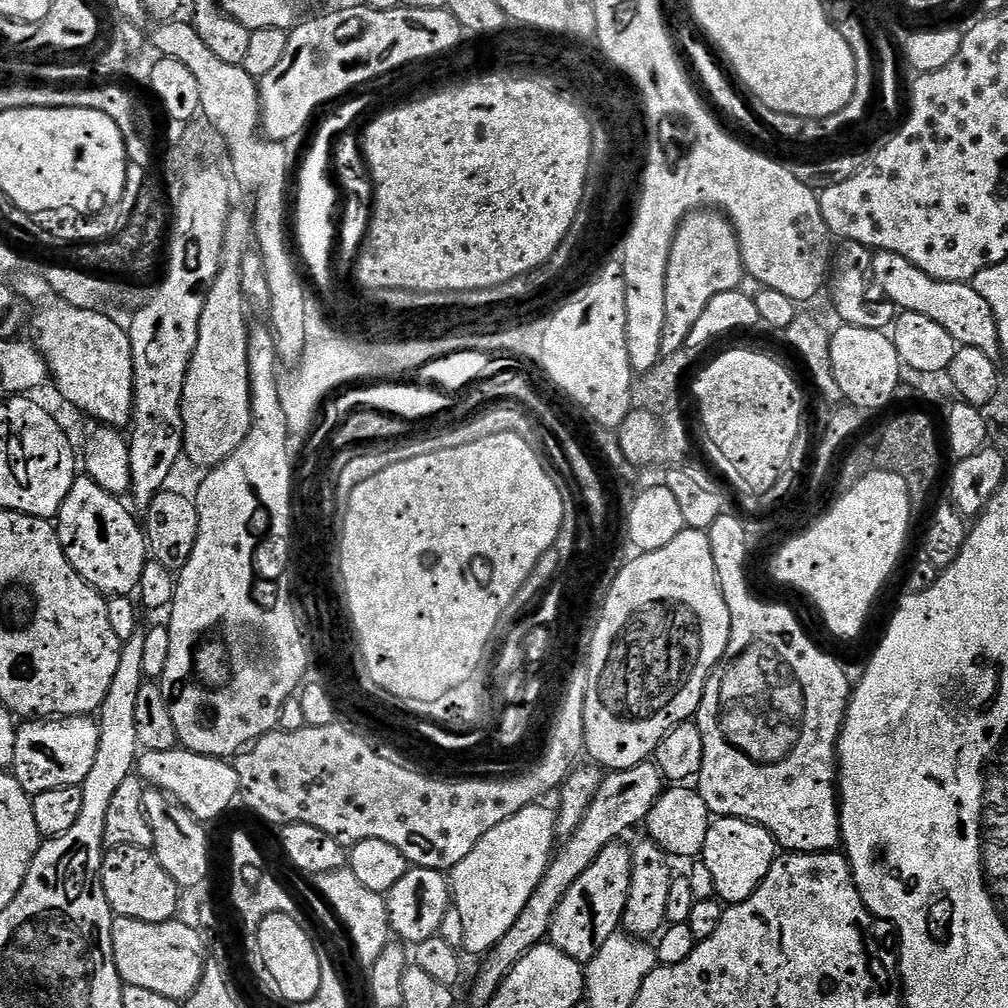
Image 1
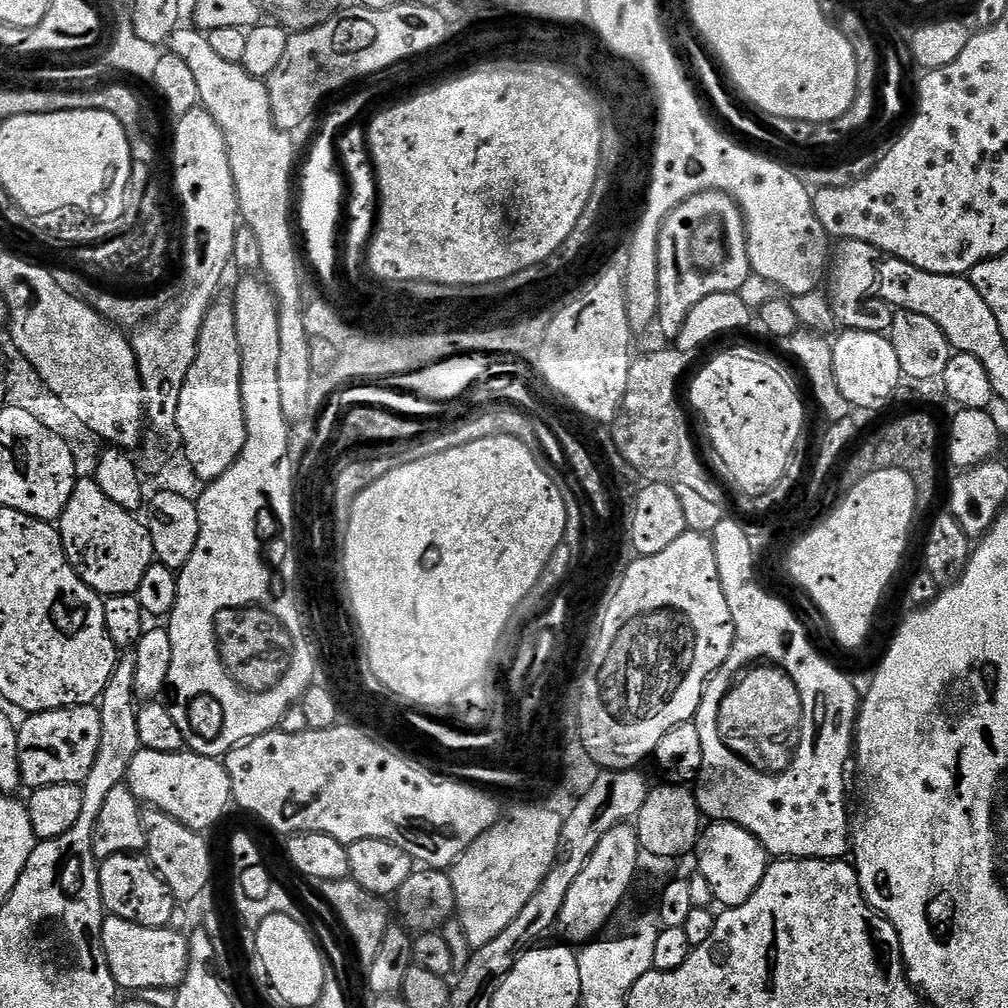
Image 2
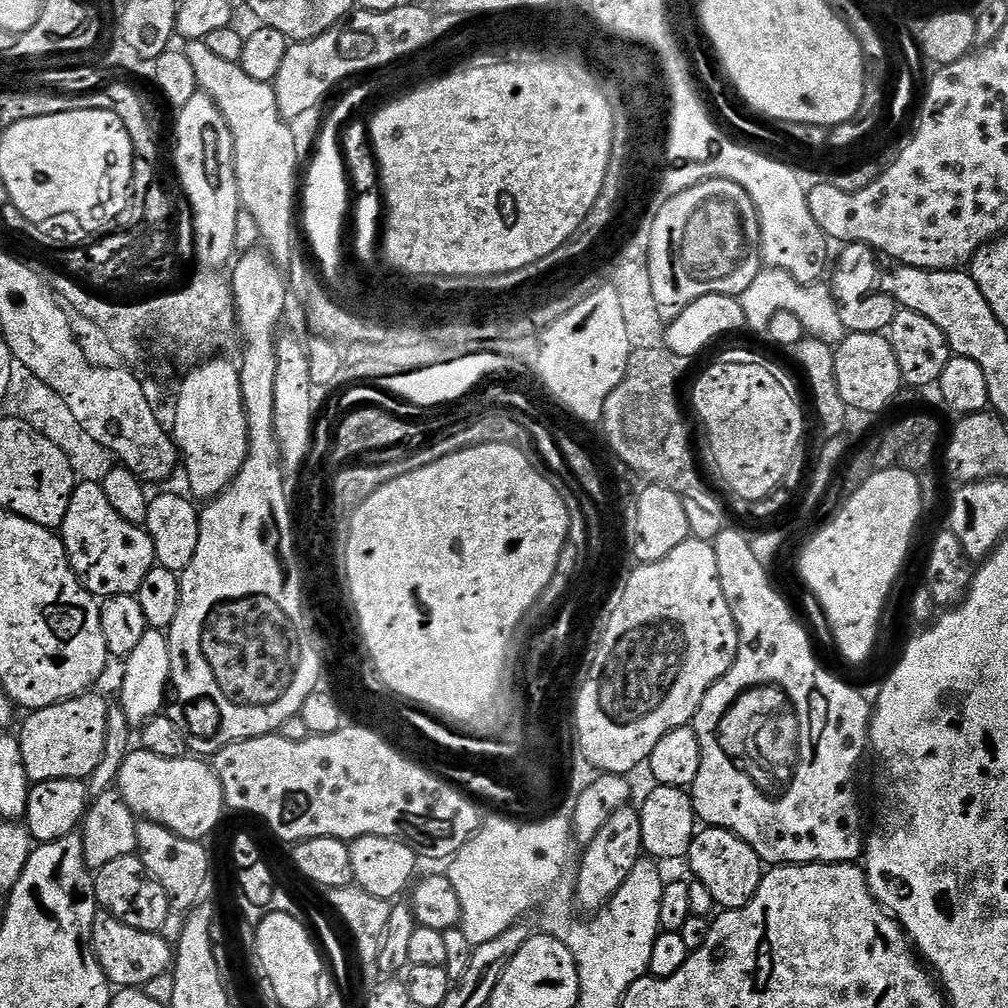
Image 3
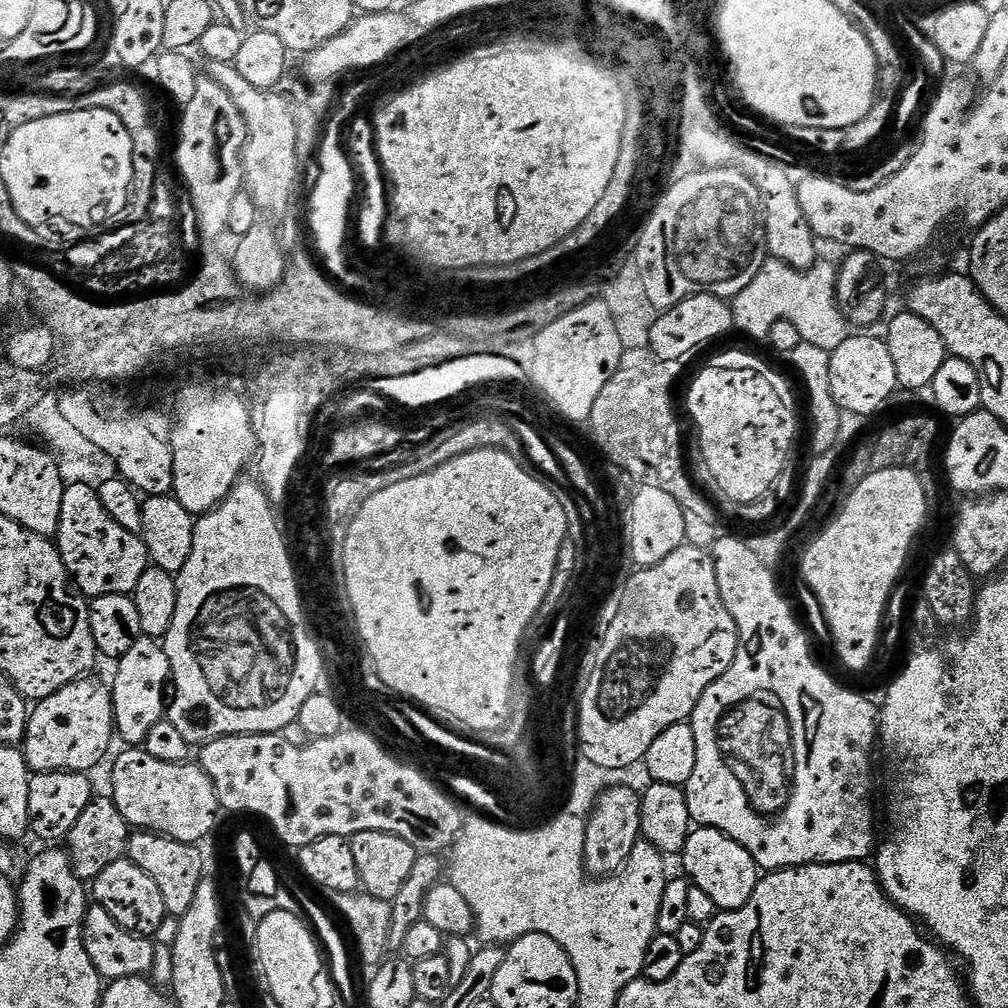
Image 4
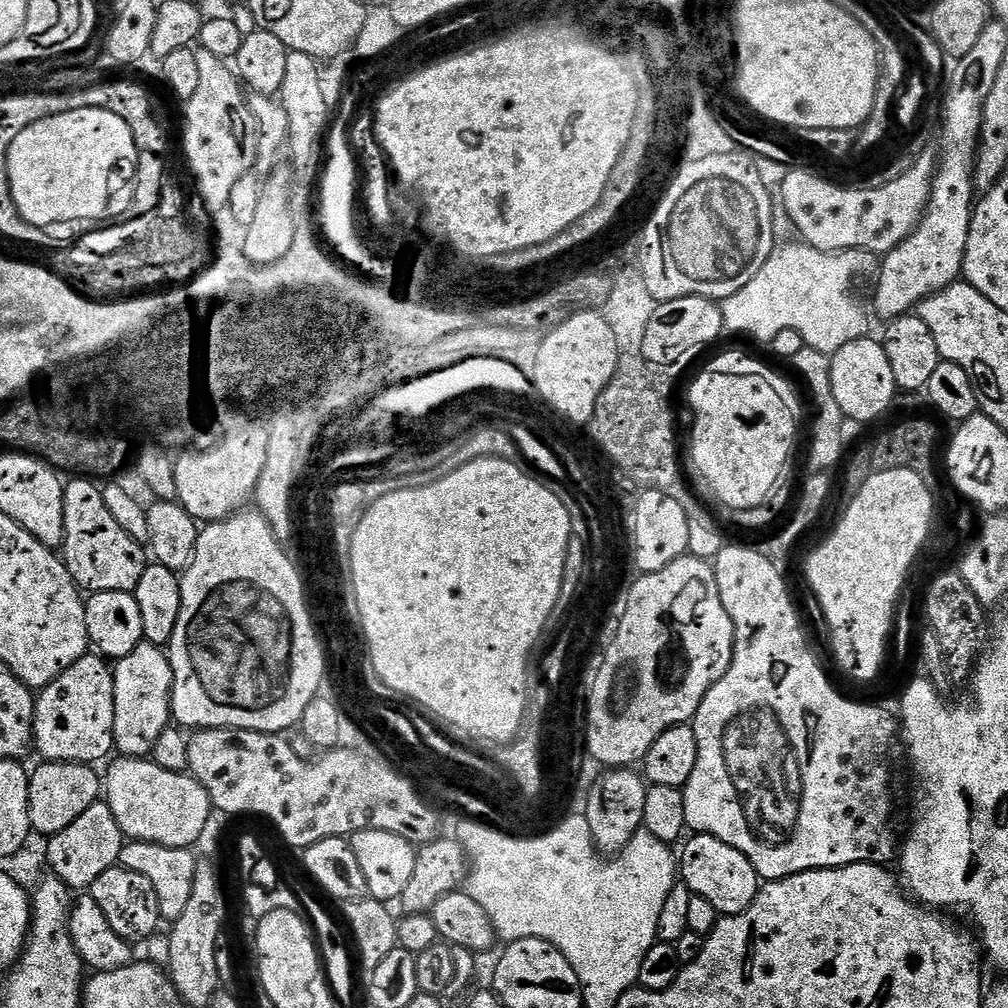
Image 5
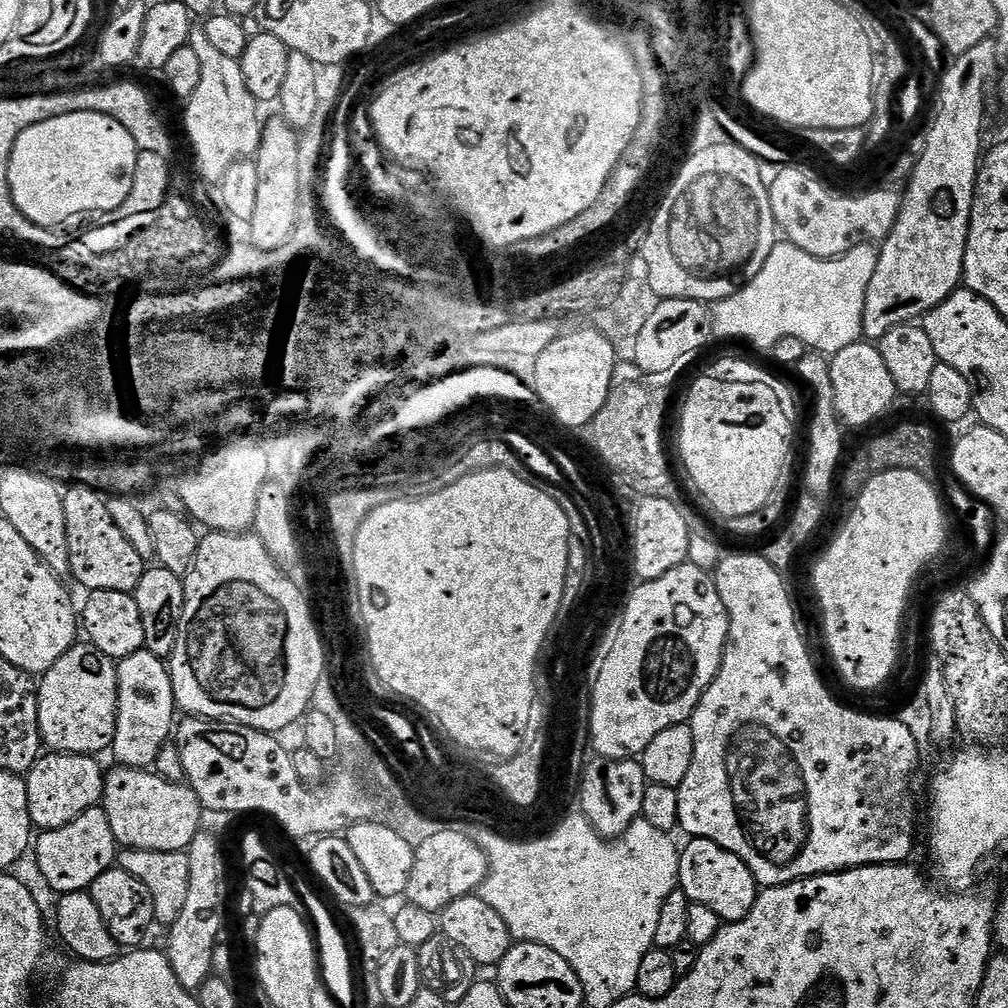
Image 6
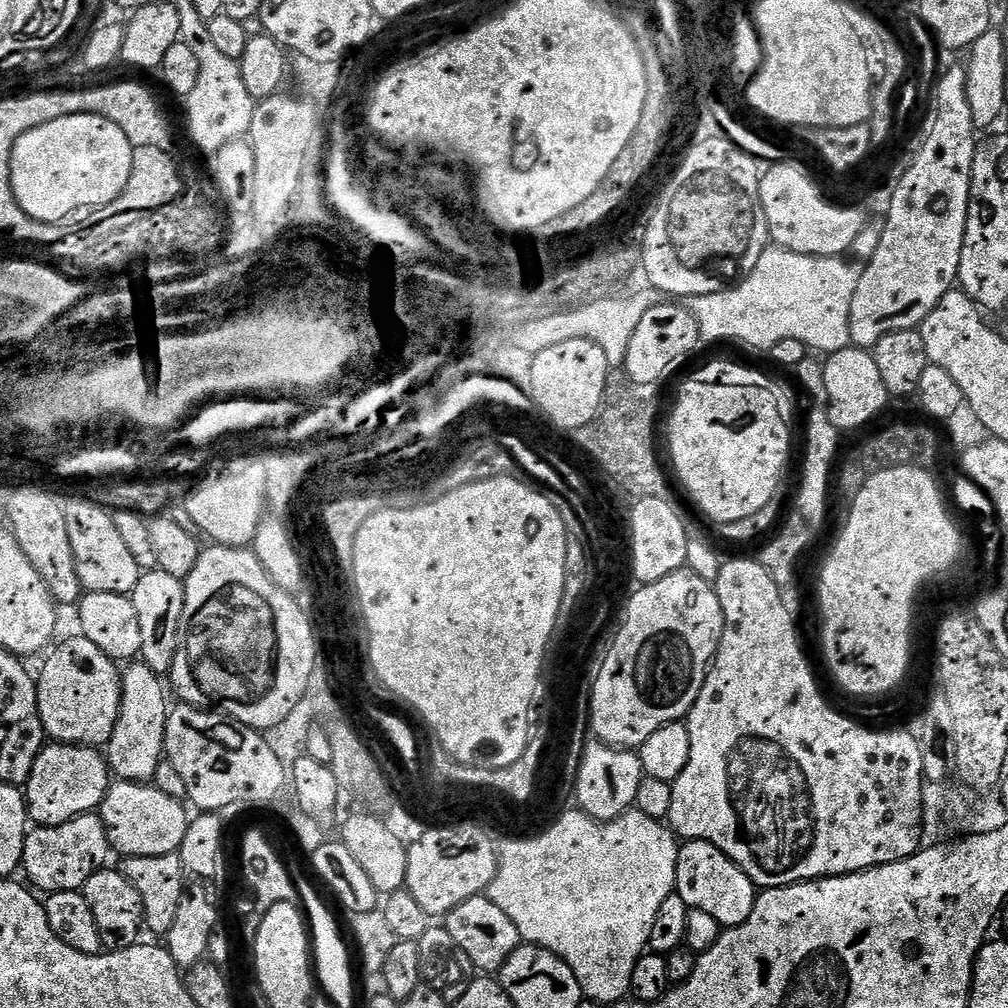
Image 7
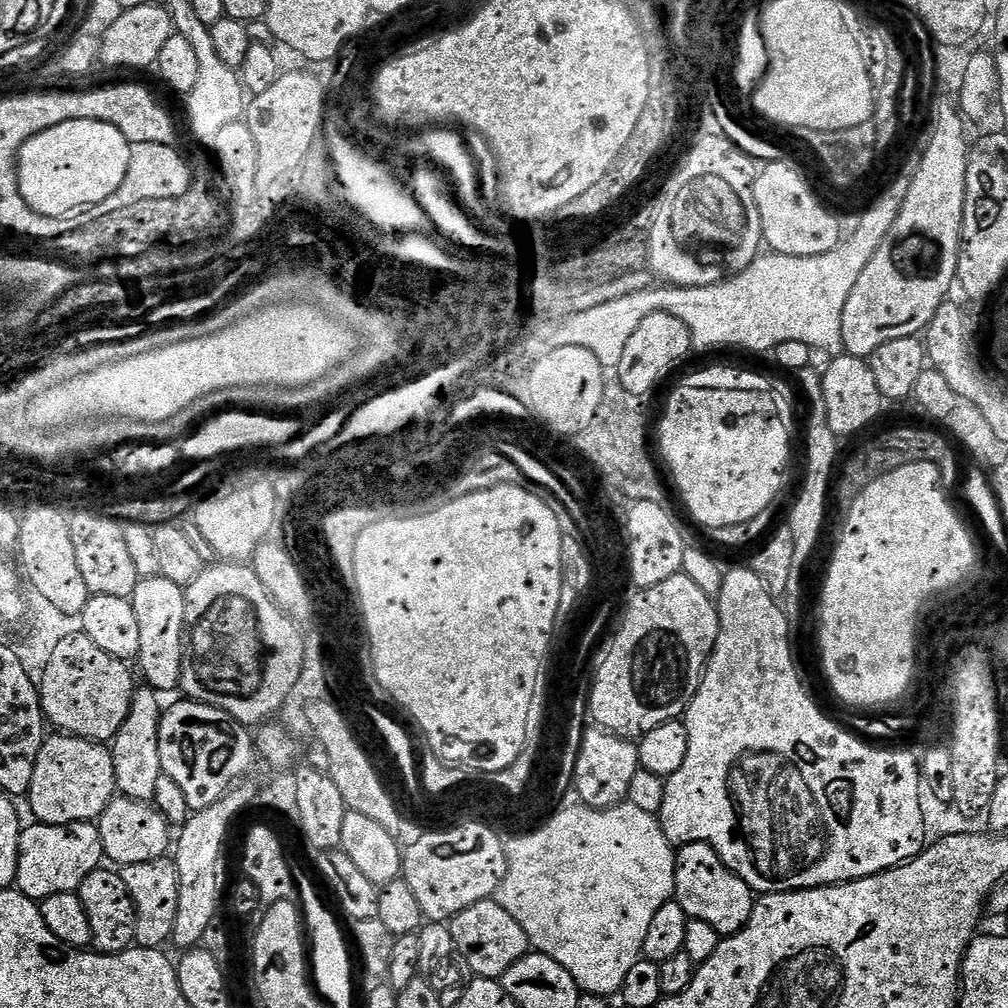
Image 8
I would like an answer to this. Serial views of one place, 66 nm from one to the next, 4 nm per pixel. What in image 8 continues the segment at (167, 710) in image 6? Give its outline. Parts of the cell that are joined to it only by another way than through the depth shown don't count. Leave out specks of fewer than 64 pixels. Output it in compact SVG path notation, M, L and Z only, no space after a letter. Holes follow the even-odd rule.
M147 686L137 687L132 696L130 714L126 714L126 722L118 730L112 741L112 757L114 758L114 778L119 795L131 800L151 802L158 778L164 775L162 758L158 755L158 726L162 715L161 697L156 689Z

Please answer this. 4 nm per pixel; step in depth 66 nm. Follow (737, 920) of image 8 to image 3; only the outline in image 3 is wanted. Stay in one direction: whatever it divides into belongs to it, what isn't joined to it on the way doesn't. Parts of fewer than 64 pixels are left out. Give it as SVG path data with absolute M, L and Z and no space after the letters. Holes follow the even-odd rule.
M701 827L692 840L686 863L692 867L691 875L700 880L706 890L710 890L716 905L724 910L746 906L760 885L762 861L758 854L745 840L724 828Z

